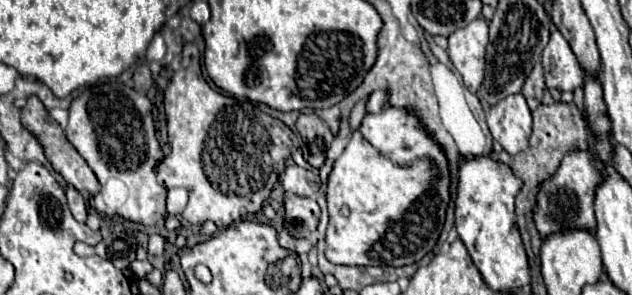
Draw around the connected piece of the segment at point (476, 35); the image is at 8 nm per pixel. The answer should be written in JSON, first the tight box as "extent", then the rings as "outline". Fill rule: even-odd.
{"extent":[448,18,488,94],"outline":[[[484,18],[472,20],[468,26],[448,36],[448,56],[456,72],[460,72],[466,88],[476,94],[484,80],[488,46],[488,22]]]}

